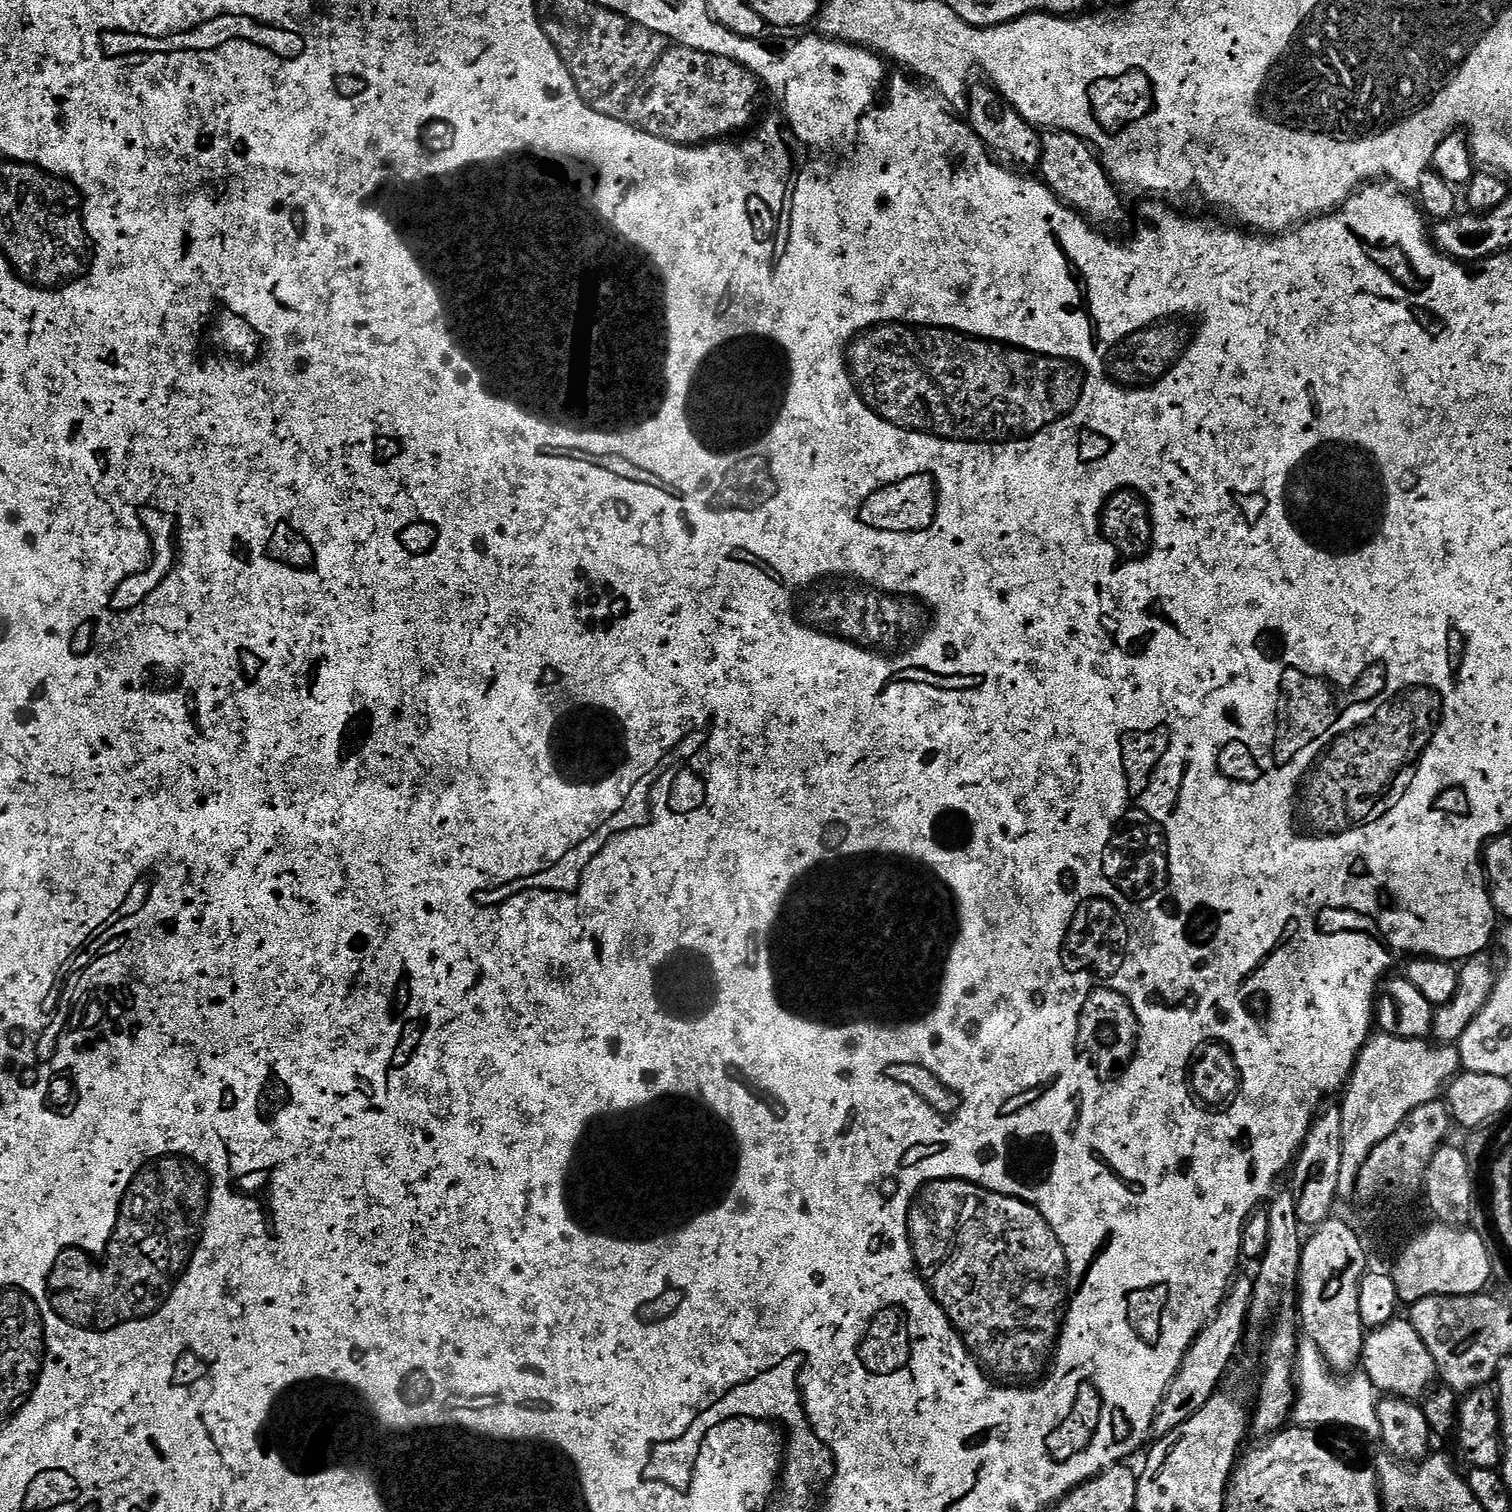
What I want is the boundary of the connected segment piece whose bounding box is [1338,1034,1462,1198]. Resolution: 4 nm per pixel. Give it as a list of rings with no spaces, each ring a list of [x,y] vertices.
[[[1376,1034],[1369,1039],[1356,1059],[1352,1074],[1343,1089],[1344,1101],[1338,1104],[1342,1118],[1342,1166],[1338,1169],[1340,1196],[1352,1196],[1356,1190],[1362,1162],[1418,1106],[1437,1099],[1462,1071],[1460,1049],[1455,1044],[1437,1044]]]

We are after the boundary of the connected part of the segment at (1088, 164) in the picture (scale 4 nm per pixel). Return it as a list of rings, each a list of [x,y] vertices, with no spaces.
[[[1045,131],[1040,137],[1042,154],[1038,165],[1039,175],[1060,200],[1076,209],[1093,225],[1120,224],[1124,220],[1124,204],[1117,187],[1096,151],[1088,141],[1069,132]]]

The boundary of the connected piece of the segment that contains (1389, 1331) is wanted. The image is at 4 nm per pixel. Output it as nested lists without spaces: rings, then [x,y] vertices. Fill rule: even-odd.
[[[1397,1318],[1388,1324],[1383,1324],[1380,1328],[1373,1328],[1364,1337],[1364,1349],[1360,1355],[1362,1371],[1370,1378],[1370,1382],[1375,1386],[1377,1393],[1391,1394],[1393,1397],[1400,1397],[1404,1400],[1419,1401],[1437,1383],[1436,1363],[1426,1350],[1426,1342],[1414,1330],[1411,1319]]]

